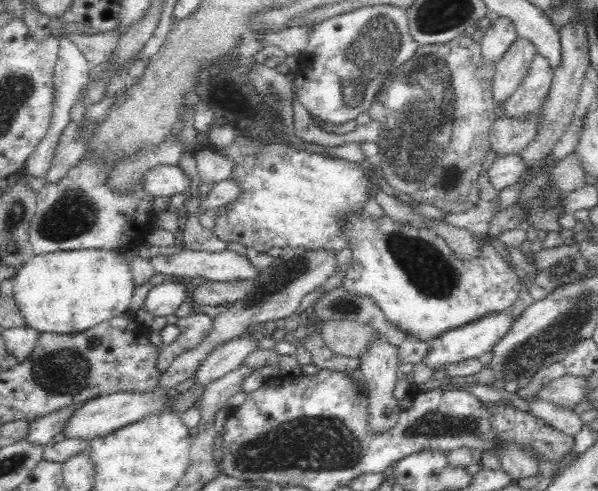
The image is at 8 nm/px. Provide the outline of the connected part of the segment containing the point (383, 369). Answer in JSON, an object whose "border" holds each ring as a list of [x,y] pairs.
{"border":[[[378,336],[376,340],[370,342],[370,346],[364,354],[360,355],[360,369],[365,378],[365,384],[368,385],[368,426],[376,432],[384,432],[388,428],[392,428],[394,424],[398,423],[400,415],[399,406],[396,405],[397,400],[394,399],[394,388],[397,384],[397,380],[401,377],[398,371],[398,350],[397,347],[391,345],[391,343],[384,337]]]}

